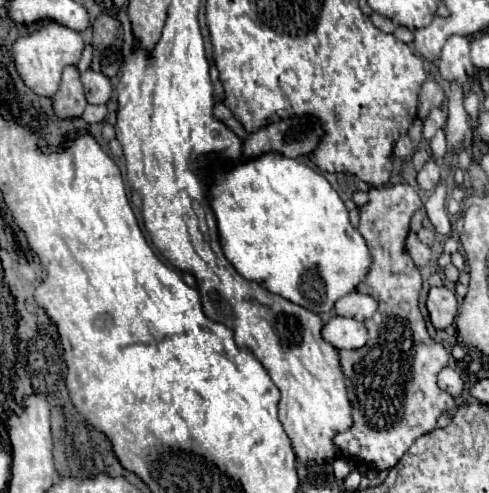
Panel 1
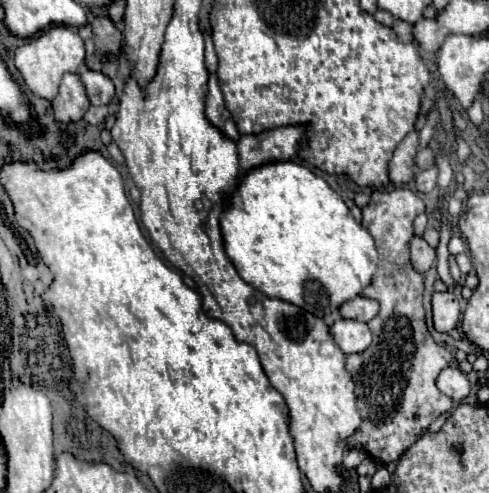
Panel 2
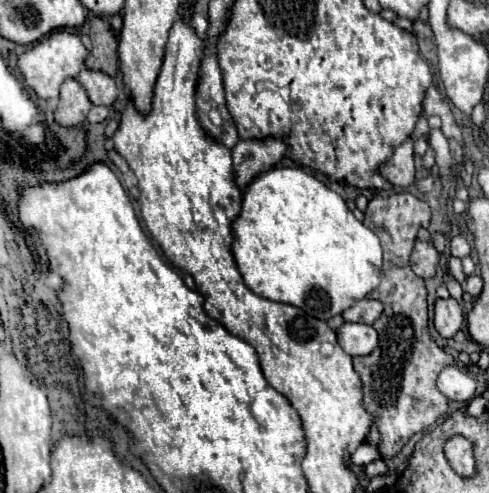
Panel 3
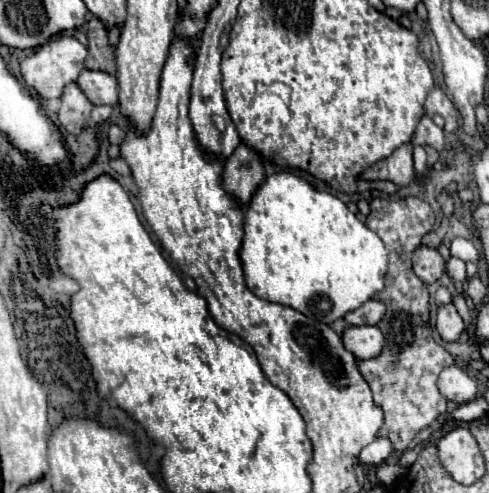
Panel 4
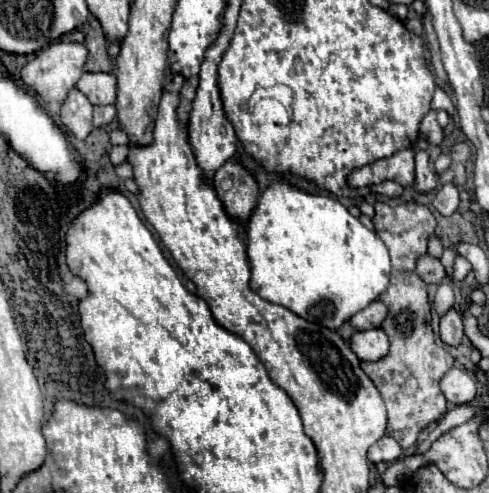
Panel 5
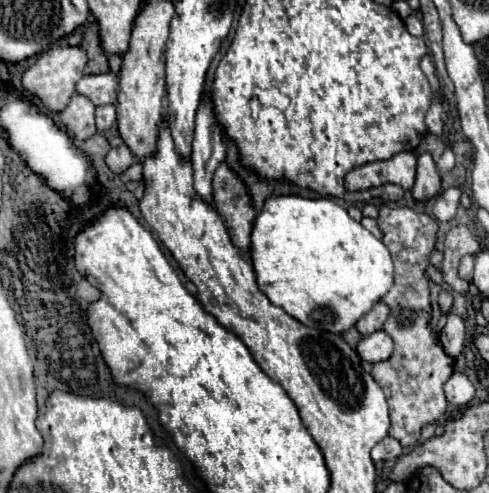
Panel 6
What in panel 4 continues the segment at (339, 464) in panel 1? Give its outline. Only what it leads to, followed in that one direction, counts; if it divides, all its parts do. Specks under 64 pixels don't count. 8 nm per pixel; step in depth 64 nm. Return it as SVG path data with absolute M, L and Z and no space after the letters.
M376 438L372 444L364 446L360 452L360 462L362 464L380 464L384 462L388 456L392 456L392 444L386 438Z

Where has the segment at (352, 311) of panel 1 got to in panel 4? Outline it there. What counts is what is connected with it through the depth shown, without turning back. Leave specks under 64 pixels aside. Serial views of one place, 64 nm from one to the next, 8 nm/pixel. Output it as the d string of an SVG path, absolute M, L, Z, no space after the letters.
M366 300L360 308L356 308L356 312L348 312L348 316L344 316L344 320L352 326L364 326L364 324L378 324L384 316L386 308L382 302L378 300Z

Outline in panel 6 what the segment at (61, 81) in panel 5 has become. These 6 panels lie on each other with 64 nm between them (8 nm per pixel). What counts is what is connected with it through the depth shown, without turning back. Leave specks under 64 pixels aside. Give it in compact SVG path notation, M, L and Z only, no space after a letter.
M54 46L48 52L44 52L42 56L38 56L38 60L22 74L22 86L30 94L38 96L48 110L60 112L68 106L68 102L74 94L76 82L84 76L86 60L88 60L86 52L80 46Z

